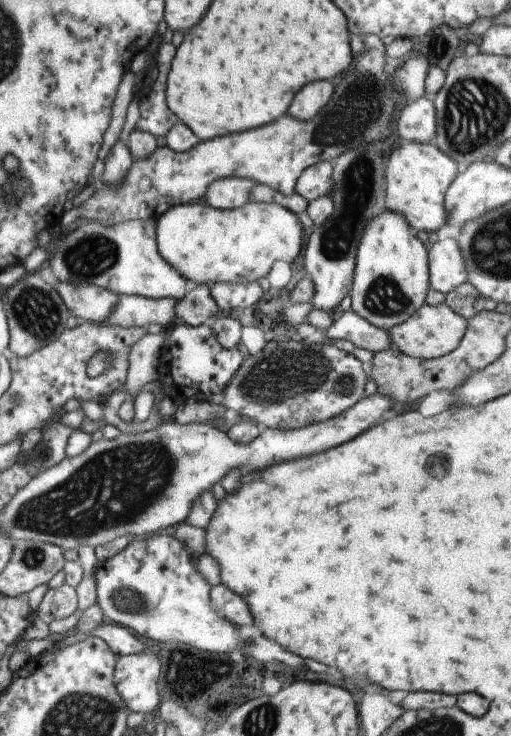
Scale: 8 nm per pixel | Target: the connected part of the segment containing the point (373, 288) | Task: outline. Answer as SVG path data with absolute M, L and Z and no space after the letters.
M385 208L363 230L356 248L348 292L350 310L369 324L388 331L405 322L425 304L426 294L431 289L428 283L428 250L400 214Z

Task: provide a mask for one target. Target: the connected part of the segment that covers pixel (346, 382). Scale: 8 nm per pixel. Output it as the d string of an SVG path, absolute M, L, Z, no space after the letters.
M269 341L255 354L244 352L240 367L223 387L220 405L259 427L298 429L333 418L353 406L364 396L366 382L361 362L333 343Z

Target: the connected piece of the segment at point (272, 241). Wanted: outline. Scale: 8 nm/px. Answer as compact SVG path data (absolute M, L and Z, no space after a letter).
M191 201L170 206L155 220L157 252L185 280L195 284L250 283L265 277L276 260L291 263L303 246L302 225L285 206L245 201L236 209L219 210Z

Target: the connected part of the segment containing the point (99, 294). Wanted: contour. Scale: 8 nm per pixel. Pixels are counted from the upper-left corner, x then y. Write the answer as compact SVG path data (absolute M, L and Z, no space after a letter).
M57 282L53 286L66 305L68 314L91 324L103 323L118 301L114 292L96 286Z

